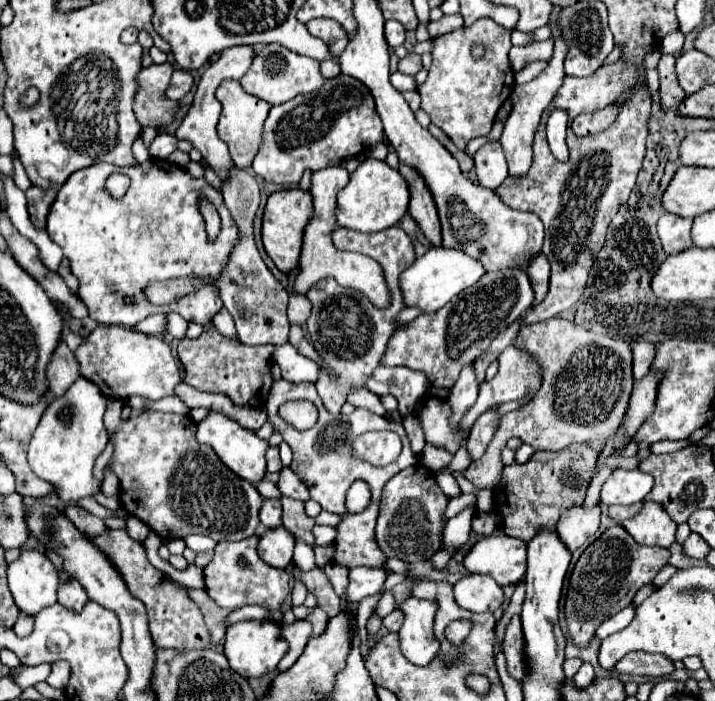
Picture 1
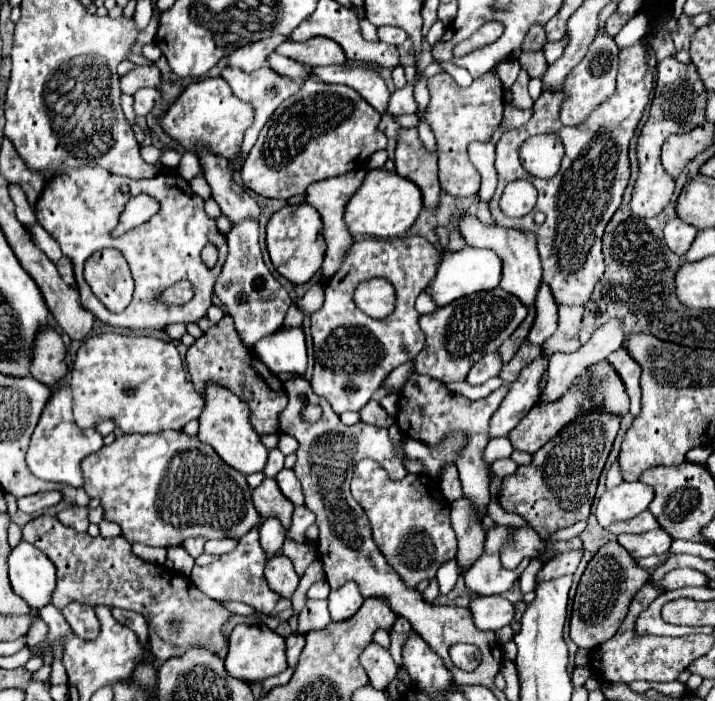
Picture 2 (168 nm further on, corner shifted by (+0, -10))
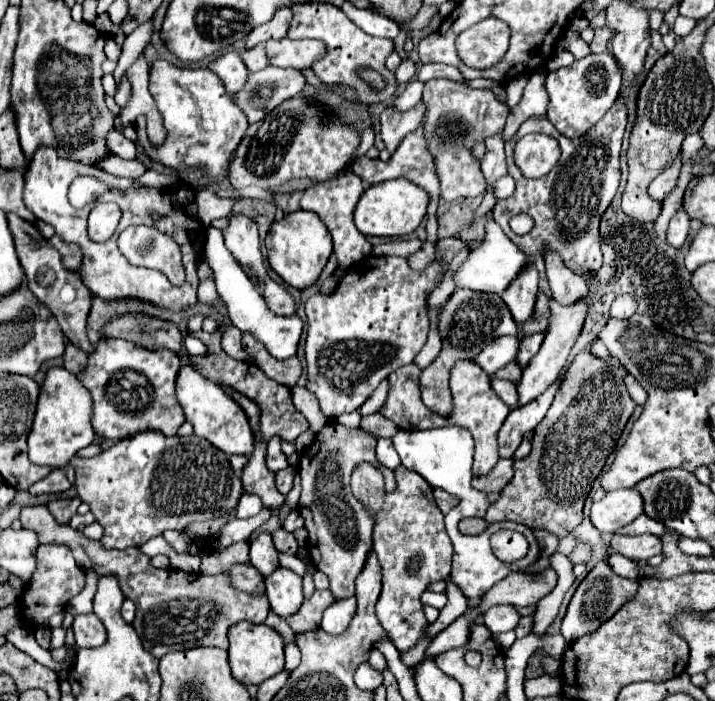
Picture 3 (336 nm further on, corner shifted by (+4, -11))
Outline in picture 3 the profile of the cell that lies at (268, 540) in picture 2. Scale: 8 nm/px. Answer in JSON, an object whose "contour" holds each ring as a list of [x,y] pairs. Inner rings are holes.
{"contour":[[[262,532],[250,540],[250,562],[262,576],[270,576],[270,572],[278,568],[278,552],[270,532]]]}

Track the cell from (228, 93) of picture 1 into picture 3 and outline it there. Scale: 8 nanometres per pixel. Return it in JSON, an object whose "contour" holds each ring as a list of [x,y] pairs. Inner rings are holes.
{"contour":[[[156,60],[150,70],[150,92],[156,100],[156,108],[164,120],[166,140],[154,148],[146,134],[146,116],[136,120],[138,140],[144,146],[144,152],[162,162],[164,166],[176,168],[182,178],[188,178],[192,186],[206,186],[212,182],[220,182],[224,178],[224,170],[232,152],[238,148],[240,140],[246,134],[248,120],[244,112],[234,104],[232,96],[226,92],[222,80],[214,76],[210,70],[192,70],[192,68],[176,68],[166,60]],[[204,166],[208,176],[200,172],[190,172],[188,168]]]}

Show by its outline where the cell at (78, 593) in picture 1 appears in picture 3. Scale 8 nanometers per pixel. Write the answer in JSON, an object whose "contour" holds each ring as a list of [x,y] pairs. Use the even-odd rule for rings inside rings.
{"contour":[[[80,614],[74,618],[72,624],[74,636],[76,636],[76,646],[86,646],[86,648],[94,648],[94,646],[102,646],[106,642],[106,630],[104,624],[98,620],[98,616],[94,614]]]}

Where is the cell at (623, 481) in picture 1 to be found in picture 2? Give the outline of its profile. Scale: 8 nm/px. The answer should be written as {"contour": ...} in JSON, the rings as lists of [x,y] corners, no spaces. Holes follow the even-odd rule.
{"contour":[[[640,481],[634,483],[620,483],[614,489],[604,491],[596,507],[596,519],[602,527],[608,527],[616,521],[632,519],[634,515],[648,509],[652,503],[654,489]]]}

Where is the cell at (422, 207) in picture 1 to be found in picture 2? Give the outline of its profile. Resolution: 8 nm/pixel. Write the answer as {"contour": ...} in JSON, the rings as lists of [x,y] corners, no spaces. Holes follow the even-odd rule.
{"contour":[[[398,129],[396,135],[396,173],[414,181],[424,197],[424,207],[434,209],[440,199],[438,165],[434,153],[422,149],[416,129]]]}

